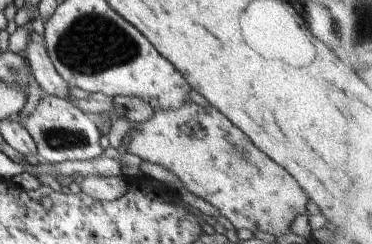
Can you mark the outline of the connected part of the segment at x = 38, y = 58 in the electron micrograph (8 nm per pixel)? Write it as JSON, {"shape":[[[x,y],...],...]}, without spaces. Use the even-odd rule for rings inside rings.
{"shape":[[[31,28],[30,32],[31,41],[27,44],[23,54],[31,66],[33,76],[43,90],[43,95],[64,98],[68,102],[72,102],[73,99],[68,96],[70,87],[50,62],[47,50],[40,43],[42,37],[38,36]]]}

